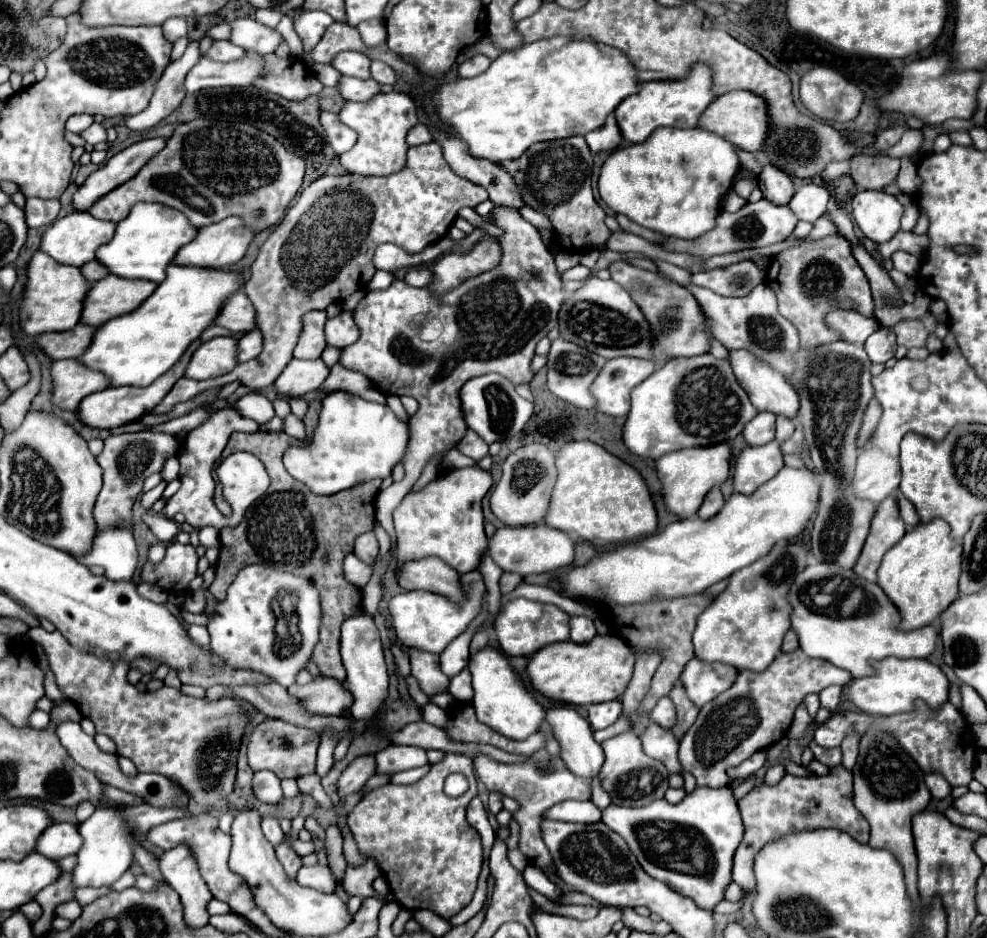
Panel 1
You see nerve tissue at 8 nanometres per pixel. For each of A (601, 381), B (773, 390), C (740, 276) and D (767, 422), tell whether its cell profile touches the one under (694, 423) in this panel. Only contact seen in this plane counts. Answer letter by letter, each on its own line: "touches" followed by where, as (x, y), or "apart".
A: touches (636, 386)
B: touches (741, 386)
C: apart
D: touches (748, 422)

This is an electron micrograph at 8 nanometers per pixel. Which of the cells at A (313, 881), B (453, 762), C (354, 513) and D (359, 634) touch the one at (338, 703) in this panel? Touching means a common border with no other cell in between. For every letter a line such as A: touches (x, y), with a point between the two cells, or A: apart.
A: apart
B: apart
C: touches (333, 676)
D: touches (349, 692)

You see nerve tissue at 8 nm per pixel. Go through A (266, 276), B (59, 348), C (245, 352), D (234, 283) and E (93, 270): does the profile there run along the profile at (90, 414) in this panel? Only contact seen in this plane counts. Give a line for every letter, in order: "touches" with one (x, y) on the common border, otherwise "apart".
A: touches (167, 393)
B: apart
C: apart
D: touches (155, 379)
E: apart

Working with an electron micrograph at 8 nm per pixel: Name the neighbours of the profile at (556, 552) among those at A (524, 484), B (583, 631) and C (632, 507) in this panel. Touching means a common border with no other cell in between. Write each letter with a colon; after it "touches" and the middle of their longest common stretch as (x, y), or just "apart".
A: touches (523, 525)
B: apart
C: touches (560, 529)

